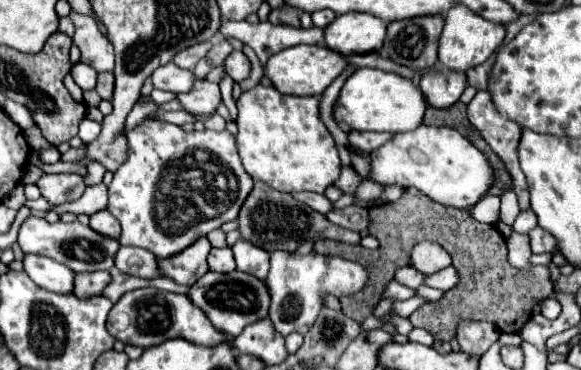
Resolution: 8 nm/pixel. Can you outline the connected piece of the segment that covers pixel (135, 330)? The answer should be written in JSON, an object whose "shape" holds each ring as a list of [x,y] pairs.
{"shape":[[[140,288],[124,294],[112,306],[106,326],[116,340],[122,340],[124,344],[134,344],[140,348],[156,346],[170,338],[184,338],[202,346],[214,346],[222,342],[232,344],[234,340],[234,336],[230,338],[230,336],[224,336],[224,332],[218,332],[210,324],[208,316],[198,306],[194,306],[186,294],[172,294],[156,288]]]}

